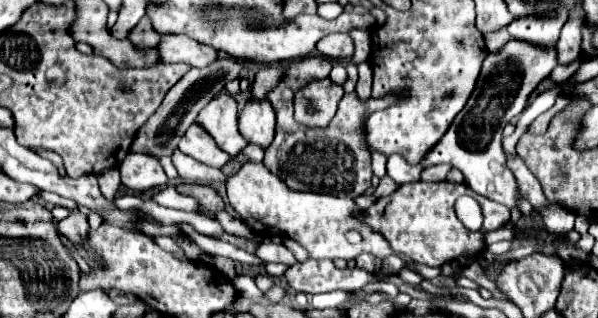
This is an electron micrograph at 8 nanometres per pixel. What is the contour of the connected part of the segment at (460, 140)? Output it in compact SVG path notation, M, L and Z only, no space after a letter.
M510 38L498 52L488 52L482 62L476 88L470 96L470 104L462 108L458 120L454 120L450 126L450 132L446 132L446 136L438 142L438 148L434 148L434 152L430 152L430 156L426 156L418 168L414 168L414 164L406 164L406 160L400 156L390 156L388 176L398 186L402 186L406 182L418 182L420 172L426 166L450 164L464 174L464 182L476 194L500 202L508 208L516 206L518 184L514 184L514 178L510 176L510 170L504 162L502 128L526 108L530 92L554 70L554 66L558 66L554 46L538 46L518 38Z

